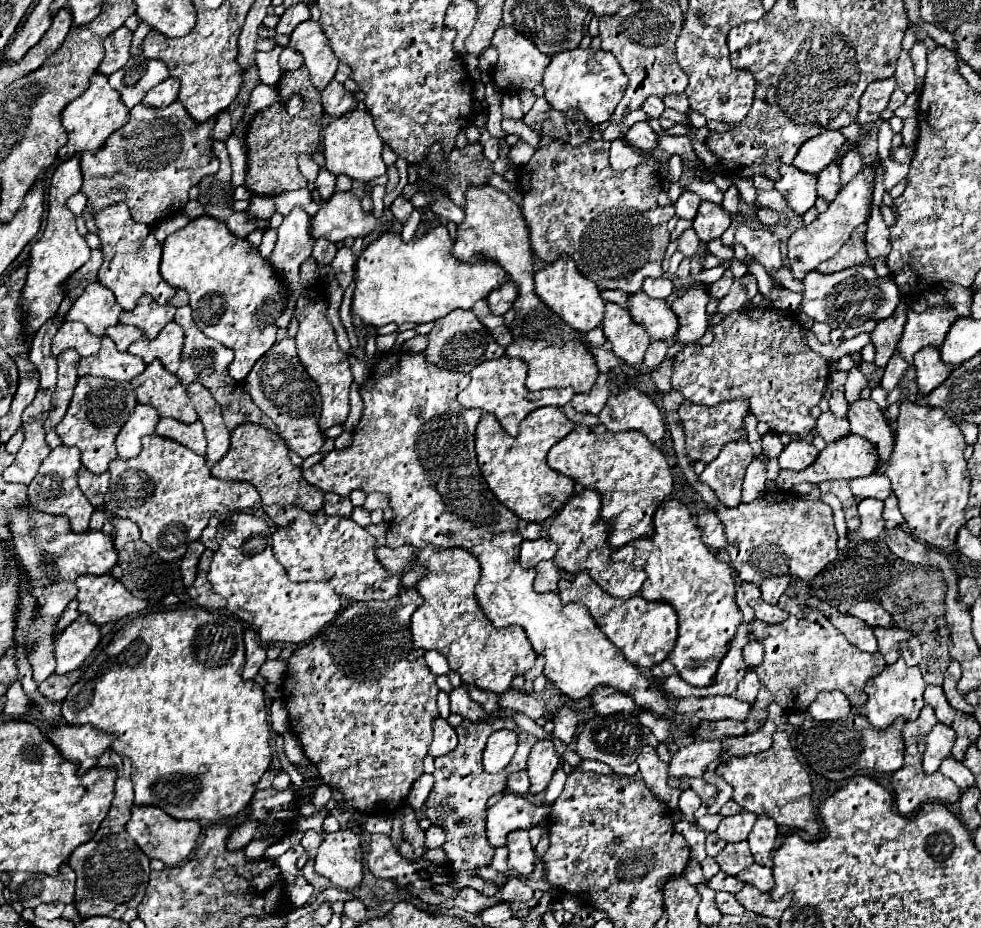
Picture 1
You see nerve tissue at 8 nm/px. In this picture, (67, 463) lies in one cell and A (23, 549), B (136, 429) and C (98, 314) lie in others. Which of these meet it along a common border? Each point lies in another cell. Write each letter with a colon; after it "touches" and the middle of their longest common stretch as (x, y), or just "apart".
A: touches (59, 515)
B: apart
C: apart

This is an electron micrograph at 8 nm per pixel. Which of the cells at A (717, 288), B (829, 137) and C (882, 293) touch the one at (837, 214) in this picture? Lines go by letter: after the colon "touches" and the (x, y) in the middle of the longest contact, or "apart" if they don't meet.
A: apart
B: apart
C: touches (808, 272)

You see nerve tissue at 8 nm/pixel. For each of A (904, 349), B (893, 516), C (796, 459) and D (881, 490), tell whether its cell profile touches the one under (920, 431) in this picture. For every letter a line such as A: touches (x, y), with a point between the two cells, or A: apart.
A: apart
B: touches (899, 508)
C: apart
D: touches (889, 480)

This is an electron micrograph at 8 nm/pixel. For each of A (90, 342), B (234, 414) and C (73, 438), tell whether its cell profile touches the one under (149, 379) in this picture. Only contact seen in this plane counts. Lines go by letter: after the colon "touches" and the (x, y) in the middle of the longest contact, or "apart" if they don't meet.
A: apart
B: touches (180, 381)
C: touches (134, 392)

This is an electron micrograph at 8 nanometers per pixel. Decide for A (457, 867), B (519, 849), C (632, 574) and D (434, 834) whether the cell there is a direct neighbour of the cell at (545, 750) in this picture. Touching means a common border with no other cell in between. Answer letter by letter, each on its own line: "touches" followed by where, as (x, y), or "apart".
A: touches (528, 754)
B: apart
C: apart
D: apart

